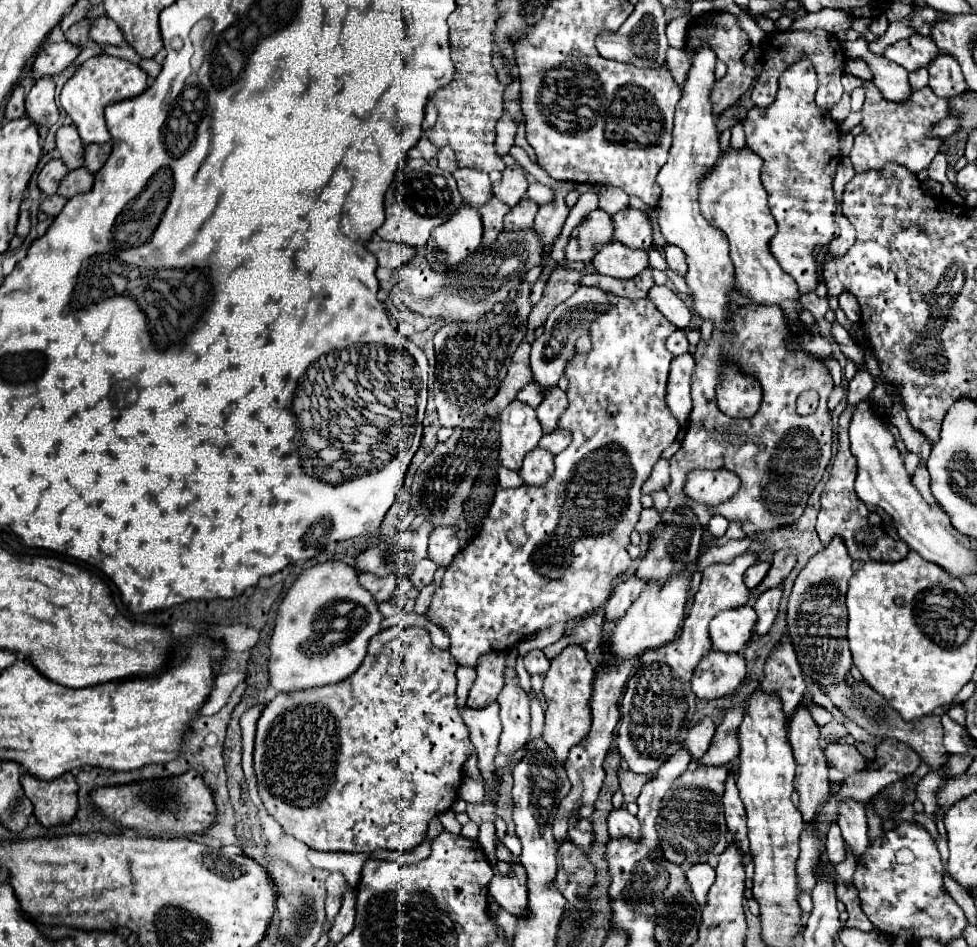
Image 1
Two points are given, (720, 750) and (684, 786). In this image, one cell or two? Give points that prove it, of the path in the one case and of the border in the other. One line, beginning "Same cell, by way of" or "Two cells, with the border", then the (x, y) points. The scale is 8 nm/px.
Two cells, with the border (697, 768), (718, 767), (721, 765), (726, 765), (730, 762), (735, 763)

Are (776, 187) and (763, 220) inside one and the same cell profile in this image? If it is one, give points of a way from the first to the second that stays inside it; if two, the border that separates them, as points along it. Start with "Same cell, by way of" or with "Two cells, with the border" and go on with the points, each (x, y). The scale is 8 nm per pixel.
Two cells, with the border (757, 153), (764, 161), (761, 181), (765, 191), (768, 193), (768, 206), (778, 227), (775, 236), (769, 243), (771, 255), (775, 258)

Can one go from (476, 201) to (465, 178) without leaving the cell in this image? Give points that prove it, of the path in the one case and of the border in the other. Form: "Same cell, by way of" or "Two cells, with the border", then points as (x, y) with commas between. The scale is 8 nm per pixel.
Same cell, by way of (477, 186)

